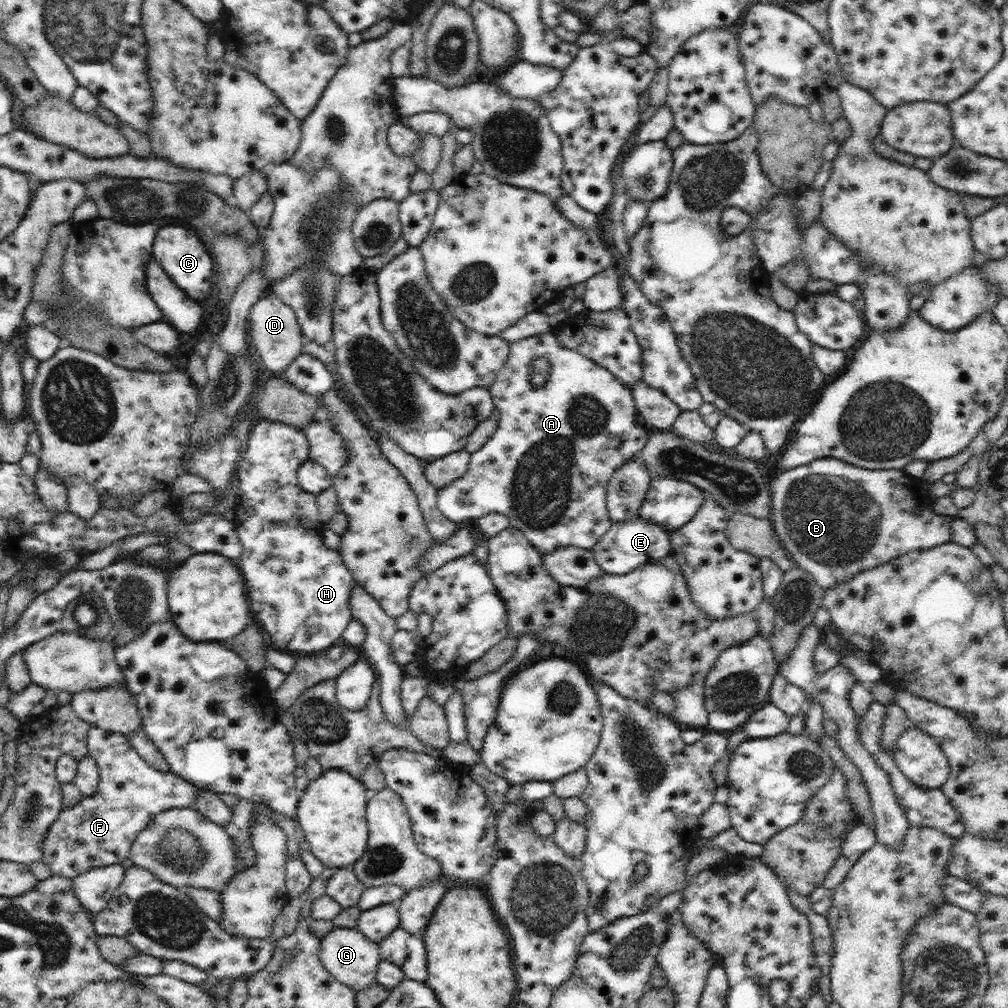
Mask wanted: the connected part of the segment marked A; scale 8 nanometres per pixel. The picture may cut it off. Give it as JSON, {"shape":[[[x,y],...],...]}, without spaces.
{"shape":[[[551,331],[509,342],[509,345],[509,357],[506,359],[504,366],[502,366],[502,370],[497,372],[493,385],[489,388],[495,410],[498,410],[500,413],[498,429],[496,429],[494,435],[490,437],[490,440],[486,442],[482,449],[471,454],[468,471],[458,480],[454,480],[450,486],[437,490],[438,508],[448,520],[459,524],[468,518],[480,518],[488,513],[504,514],[504,516],[509,518],[509,526],[520,529],[524,533],[525,538],[531,543],[531,546],[534,546],[542,556],[552,554],[558,548],[568,546],[591,550],[613,523],[607,509],[607,480],[610,480],[623,462],[628,462],[631,458],[640,455],[640,452],[648,443],[648,438],[650,437],[648,432],[651,429],[646,429],[638,424],[639,412],[636,409],[631,388],[628,388],[621,380],[618,380],[614,374],[608,372],[606,368],[586,358],[577,350],[564,348],[558,337]]]}

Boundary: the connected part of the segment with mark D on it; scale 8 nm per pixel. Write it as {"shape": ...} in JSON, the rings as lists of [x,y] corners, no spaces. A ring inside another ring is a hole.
{"shape":[[[267,289],[265,297],[259,298],[252,306],[247,322],[249,342],[256,348],[256,354],[260,356],[264,366],[275,374],[284,374],[290,363],[303,352],[305,343],[292,307],[274,295],[271,289]]]}

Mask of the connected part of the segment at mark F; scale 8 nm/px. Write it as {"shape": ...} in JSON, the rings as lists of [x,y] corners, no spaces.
{"shape":[[[91,725],[87,734],[89,755],[96,761],[99,772],[97,792],[82,797],[77,805],[64,808],[53,822],[45,842],[42,845],[41,860],[50,868],[54,876],[76,878],[91,868],[121,864],[129,858],[132,844],[139,832],[158,814],[173,808],[188,808],[193,806],[198,788],[191,782],[180,778],[171,770],[162,772],[148,764],[138,751],[130,744],[128,737],[119,732],[102,730]]]}

